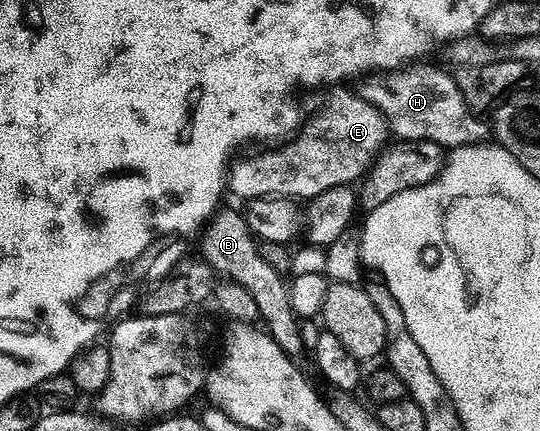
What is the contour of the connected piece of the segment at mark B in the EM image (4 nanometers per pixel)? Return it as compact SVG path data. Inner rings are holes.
M224 208L218 209L204 227L200 255L216 273L247 288L257 304L260 319L266 322L264 325L268 335L274 338L284 353L297 356L297 353L304 351L304 346L299 332L300 321L289 301L288 285L282 273L269 266L259 255L258 241L249 230L246 215L242 211Z

